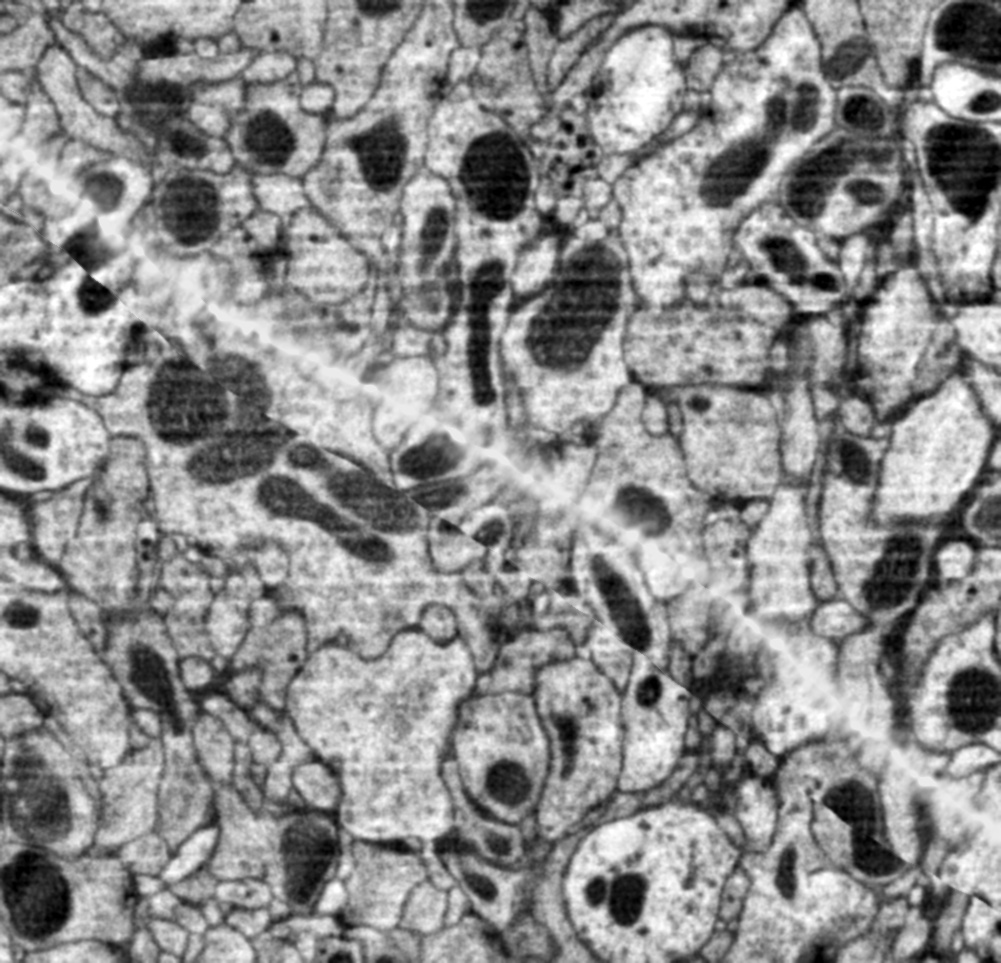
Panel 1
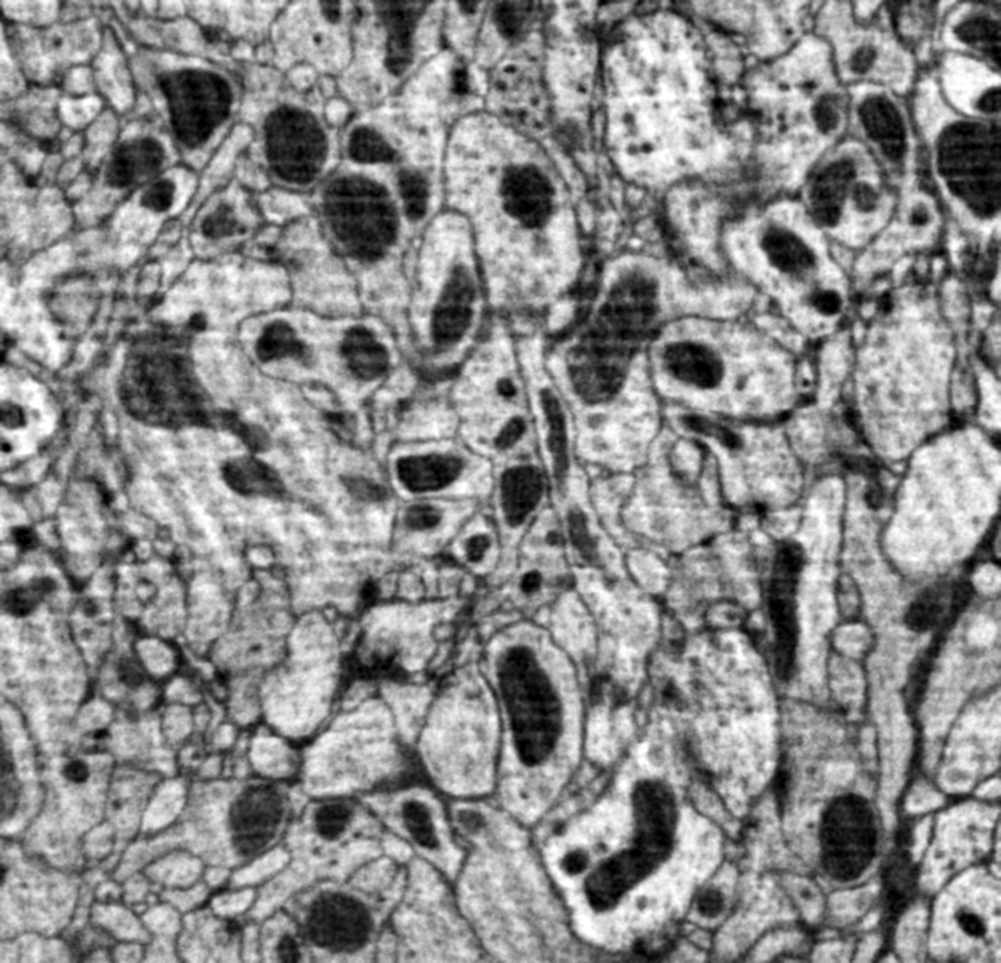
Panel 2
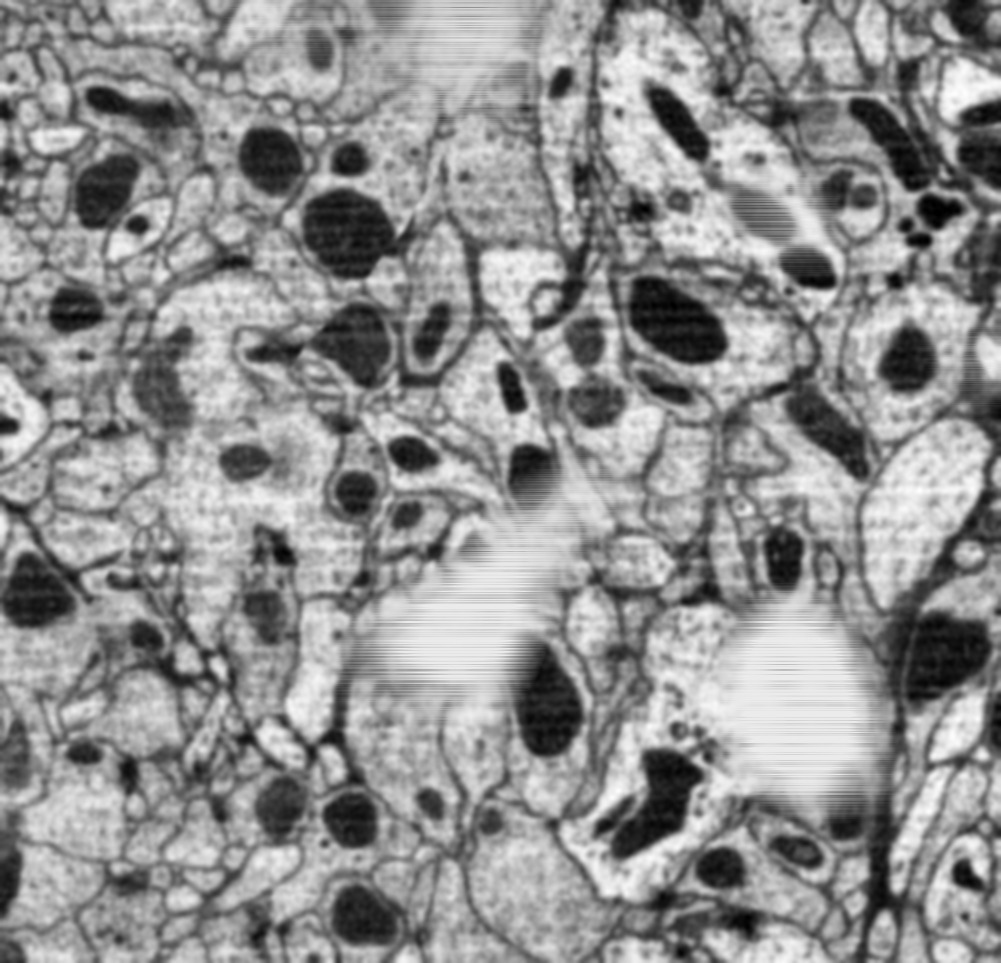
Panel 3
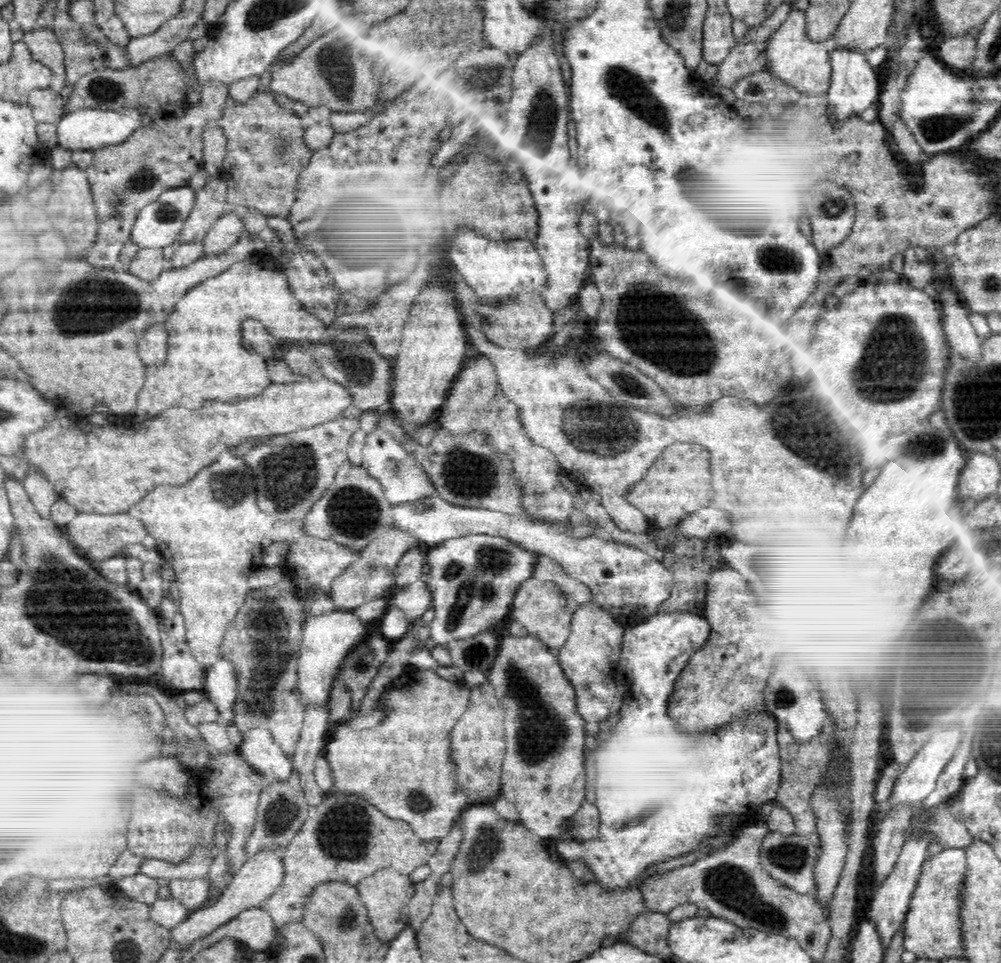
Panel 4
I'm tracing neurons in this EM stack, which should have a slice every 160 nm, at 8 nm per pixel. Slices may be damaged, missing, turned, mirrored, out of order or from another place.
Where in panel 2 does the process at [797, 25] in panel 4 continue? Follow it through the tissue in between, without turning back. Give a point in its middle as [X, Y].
[864, 51]

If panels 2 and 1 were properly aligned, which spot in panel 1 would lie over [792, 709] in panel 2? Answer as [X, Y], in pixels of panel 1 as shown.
[781, 692]

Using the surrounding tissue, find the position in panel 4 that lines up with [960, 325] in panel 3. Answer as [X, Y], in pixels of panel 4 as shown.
[943, 330]

